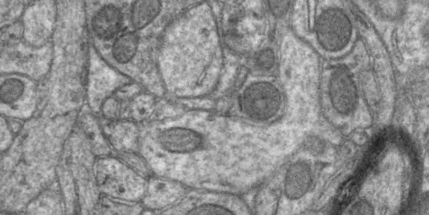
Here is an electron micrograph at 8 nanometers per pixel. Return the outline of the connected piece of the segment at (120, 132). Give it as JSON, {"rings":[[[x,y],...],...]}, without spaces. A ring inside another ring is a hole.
{"rings":[[[98,115],[105,137],[117,154],[124,152],[138,153],[140,124],[129,120],[112,120]]]}

